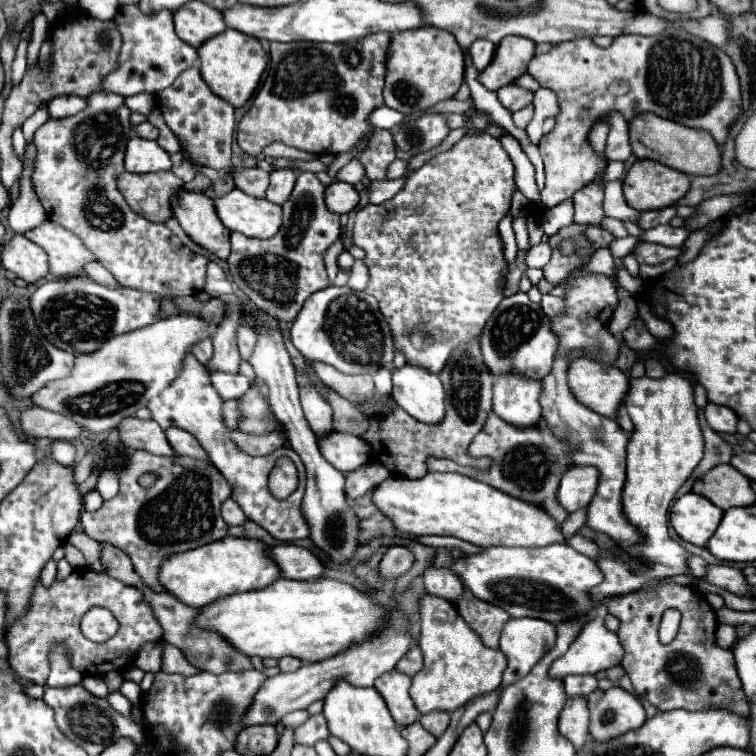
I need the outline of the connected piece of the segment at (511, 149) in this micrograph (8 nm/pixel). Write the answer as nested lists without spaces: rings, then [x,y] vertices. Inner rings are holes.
[[[503,136],[501,144],[507,150],[507,154],[515,166],[515,186],[527,196],[527,200],[535,208],[543,208],[541,200],[539,200],[539,188],[535,184],[535,168],[529,162],[529,158],[523,154],[519,142],[513,136]]]

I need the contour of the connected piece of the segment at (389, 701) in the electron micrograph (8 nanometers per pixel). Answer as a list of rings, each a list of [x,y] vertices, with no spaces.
[[[391,670],[375,680],[375,690],[383,696],[393,720],[399,726],[409,726],[411,722],[419,720],[419,712],[409,696],[409,686],[411,678],[397,670]]]

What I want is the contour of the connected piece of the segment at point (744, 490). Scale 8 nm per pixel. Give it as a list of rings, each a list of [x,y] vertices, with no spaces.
[[[731,464],[715,466],[715,470],[703,474],[703,478],[695,480],[691,492],[709,498],[723,512],[733,506],[751,506],[755,500],[749,478],[737,472]]]

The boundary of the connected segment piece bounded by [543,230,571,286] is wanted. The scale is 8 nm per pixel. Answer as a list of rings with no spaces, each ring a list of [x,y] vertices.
[[[559,230],[555,236],[549,238],[549,246],[553,248],[553,256],[549,260],[549,264],[543,268],[545,272],[545,278],[551,282],[551,284],[559,284],[565,276],[569,276],[571,272],[571,256],[563,256],[555,244],[555,238],[563,238],[563,230]]]

